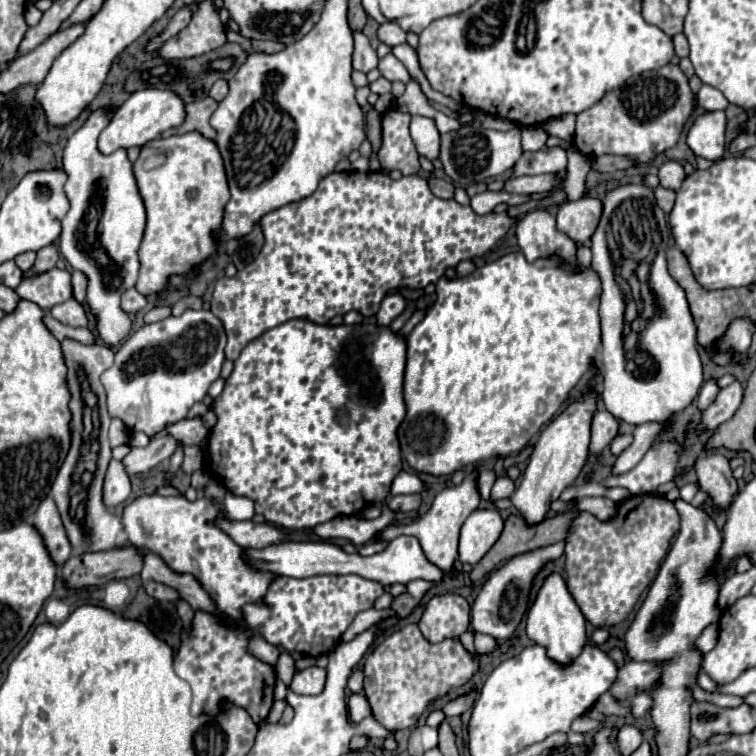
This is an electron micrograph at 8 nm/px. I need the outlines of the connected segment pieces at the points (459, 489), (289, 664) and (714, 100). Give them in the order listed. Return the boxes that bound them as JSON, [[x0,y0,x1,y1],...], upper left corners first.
[[379,470,481,574],[275,651,295,686],[697,86,729,110]]

